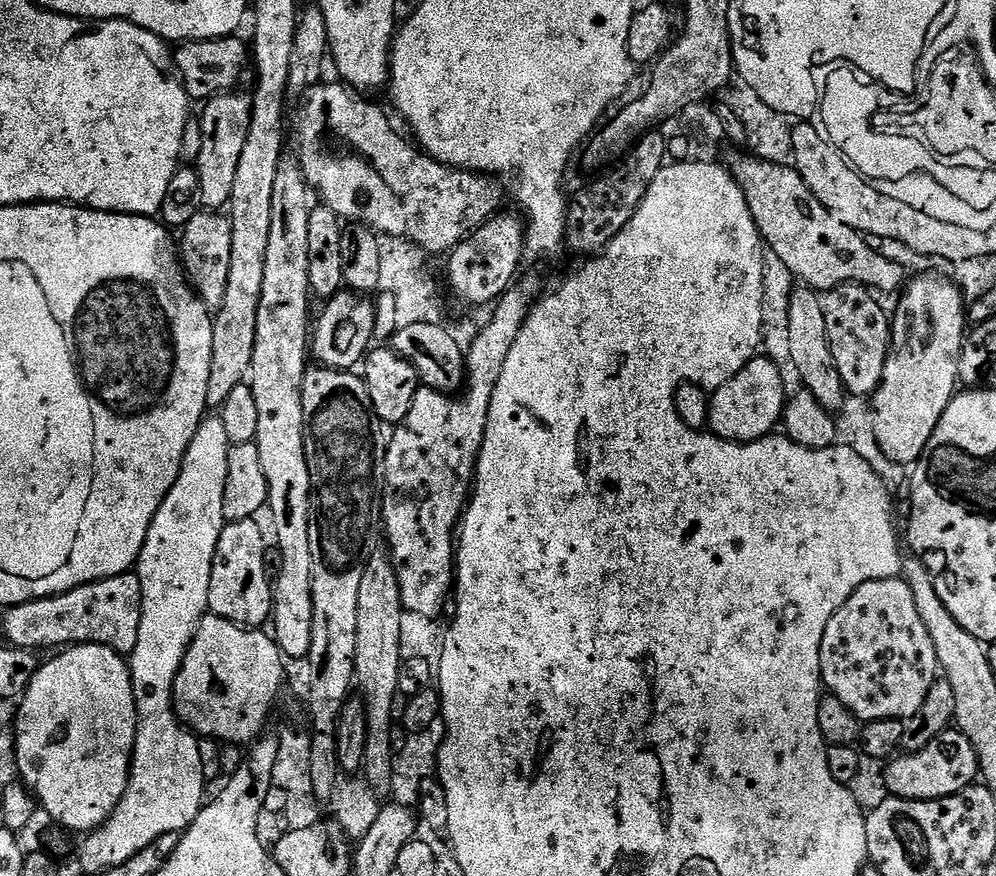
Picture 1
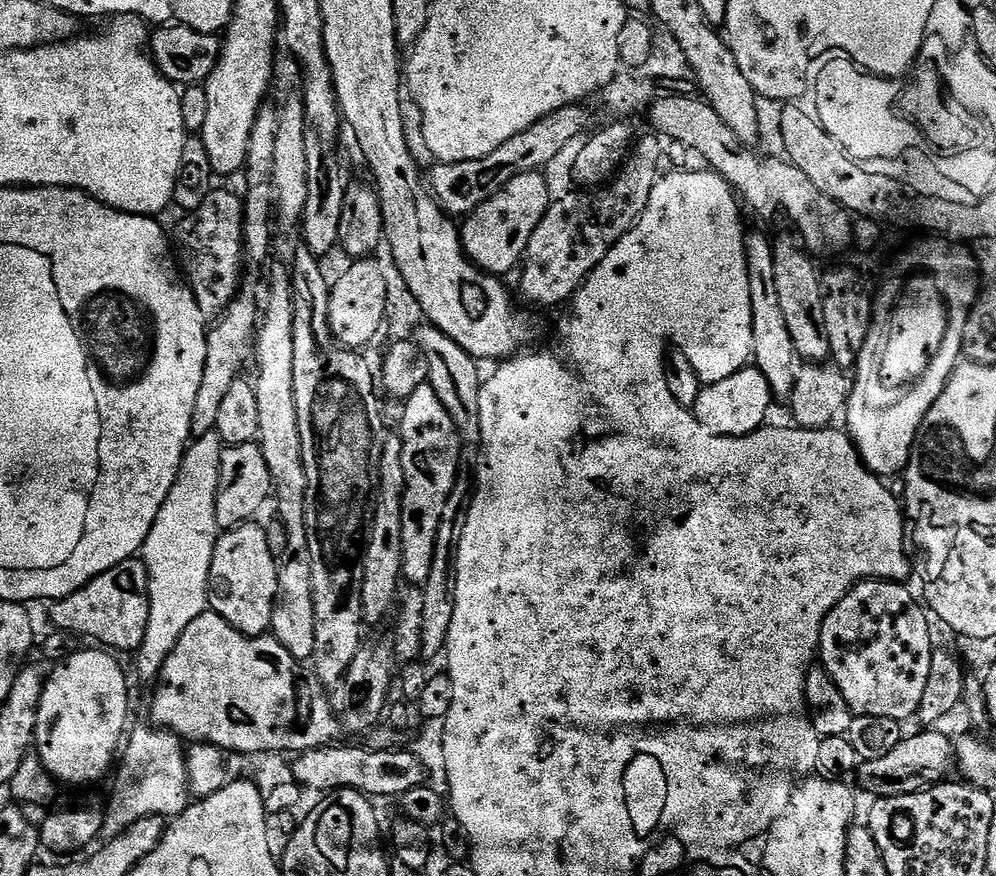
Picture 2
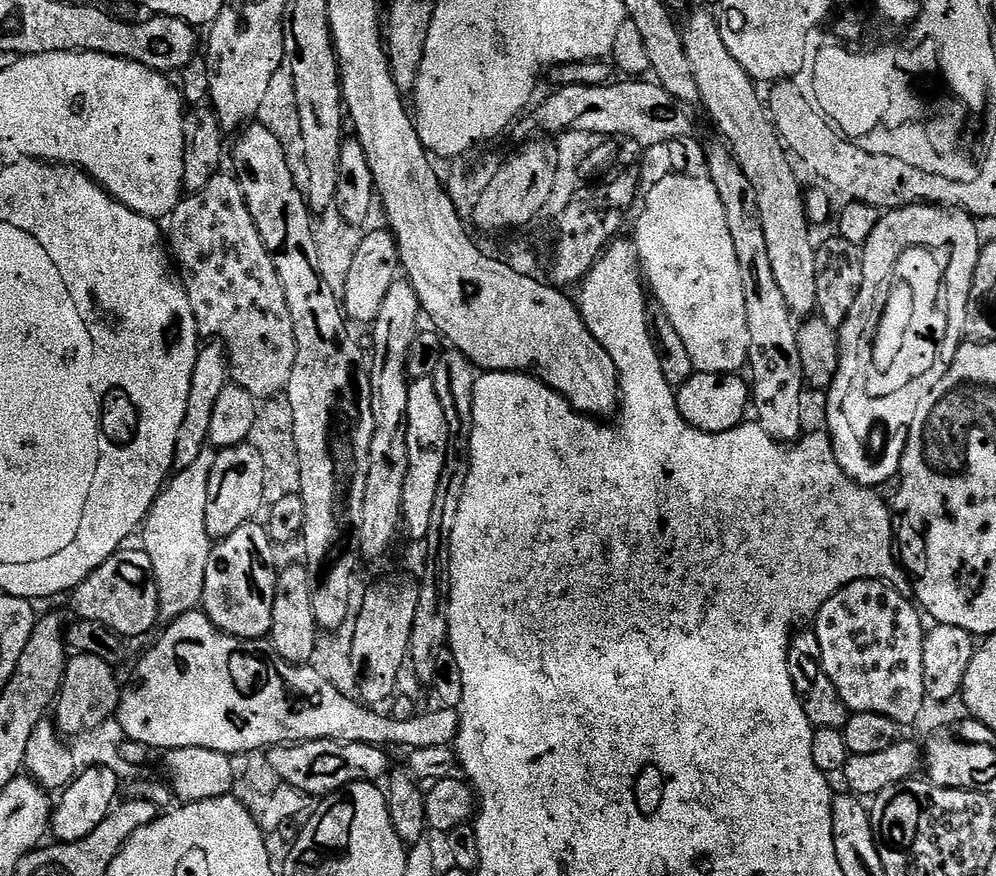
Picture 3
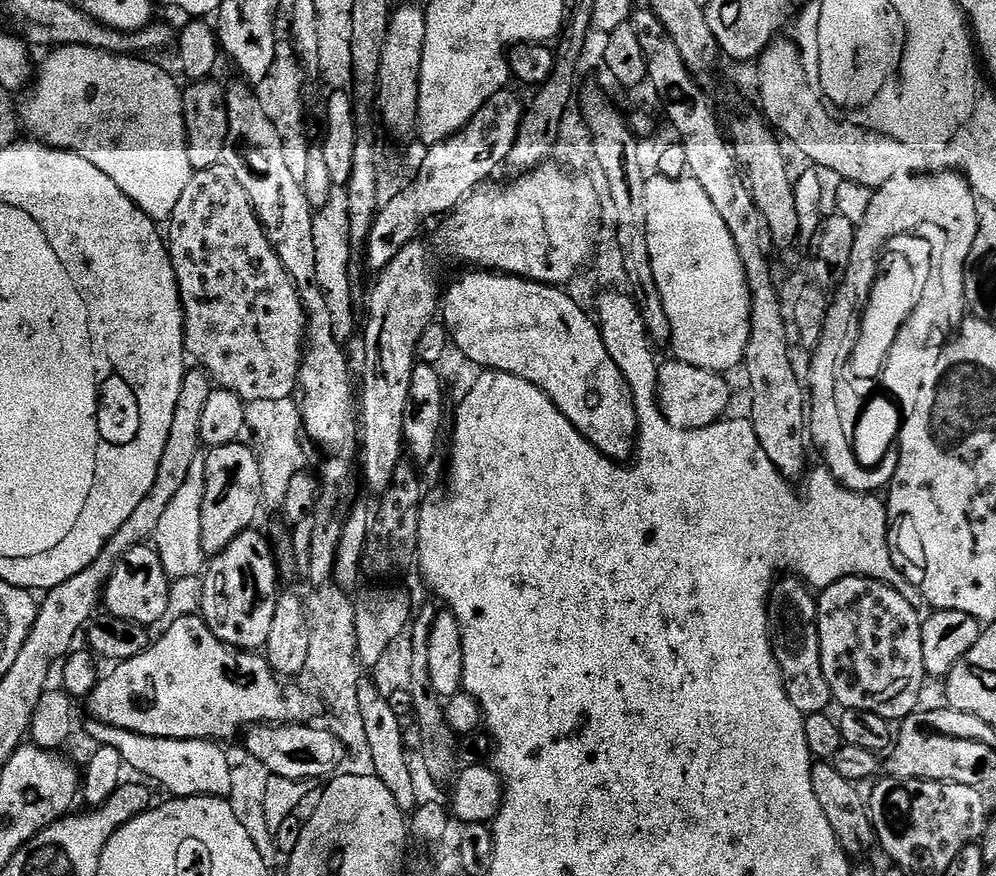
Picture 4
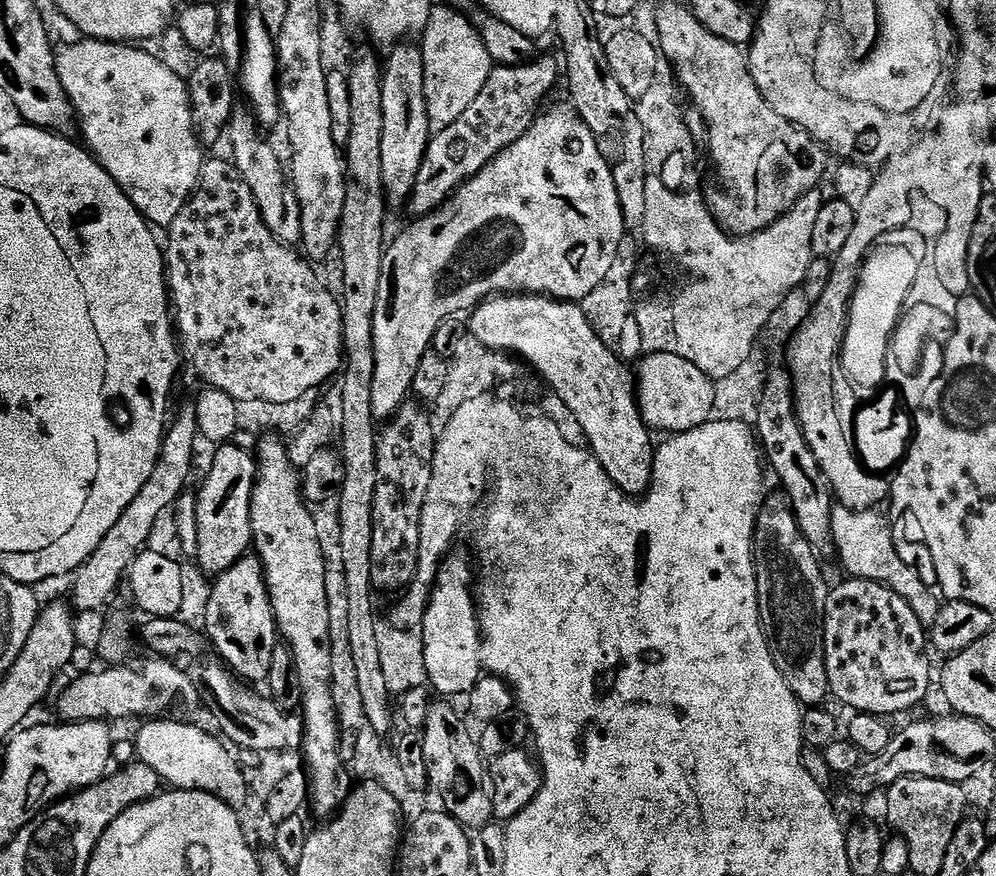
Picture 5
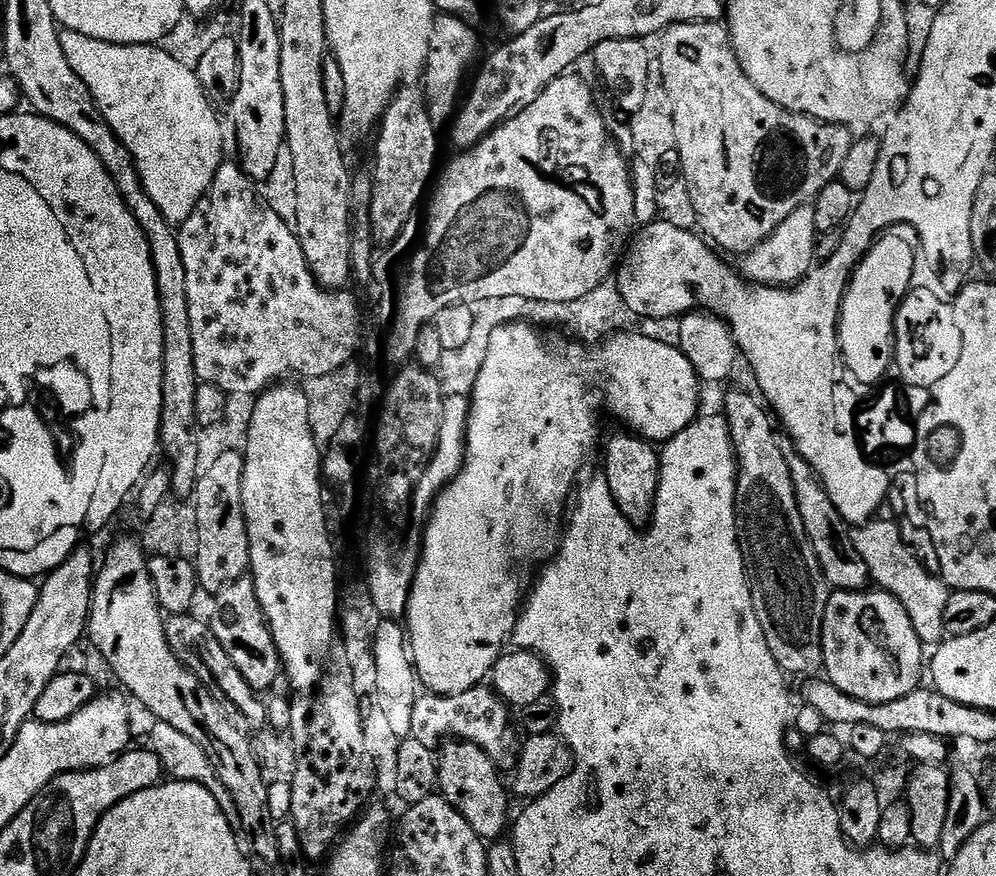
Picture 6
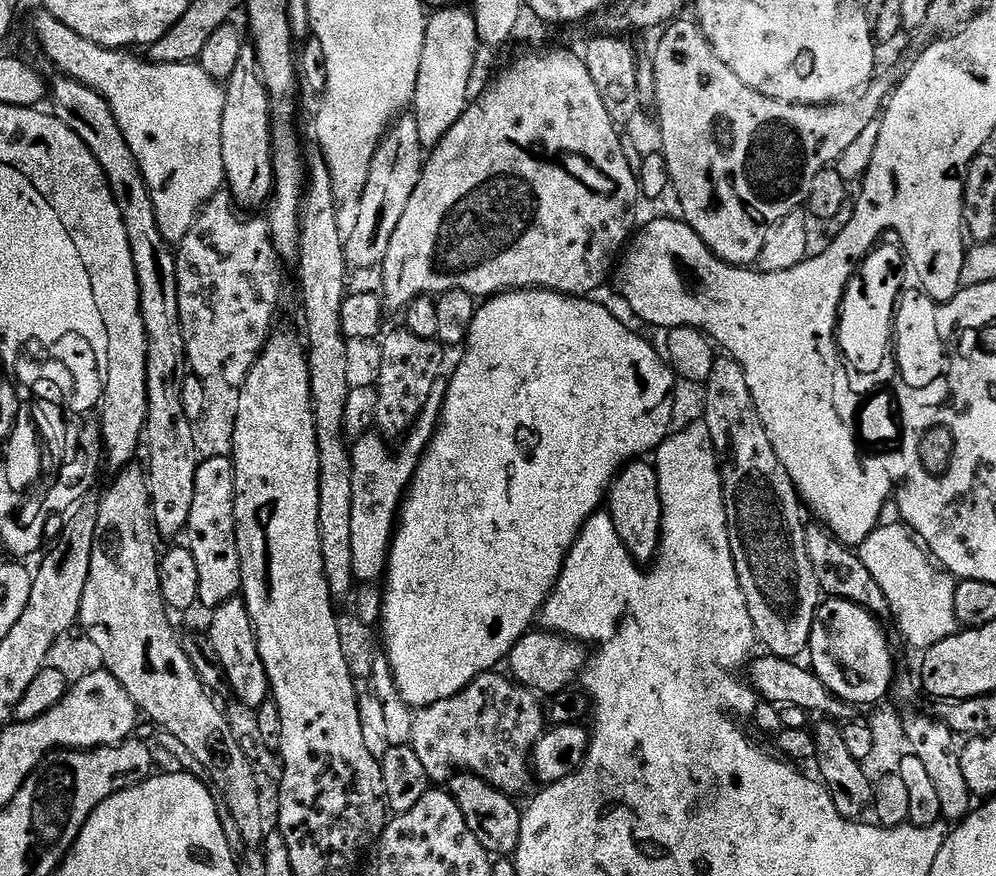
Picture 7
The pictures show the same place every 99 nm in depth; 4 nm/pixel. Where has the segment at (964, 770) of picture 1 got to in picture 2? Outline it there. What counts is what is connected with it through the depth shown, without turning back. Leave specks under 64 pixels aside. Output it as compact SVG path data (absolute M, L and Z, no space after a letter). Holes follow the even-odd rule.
M936 730L920 731L924 732L904 738L890 754L861 763L858 768L859 787L881 797L920 792L936 784L945 783L949 779L948 771L953 771L956 763L956 745L953 737L948 737L944 732L932 732Z

